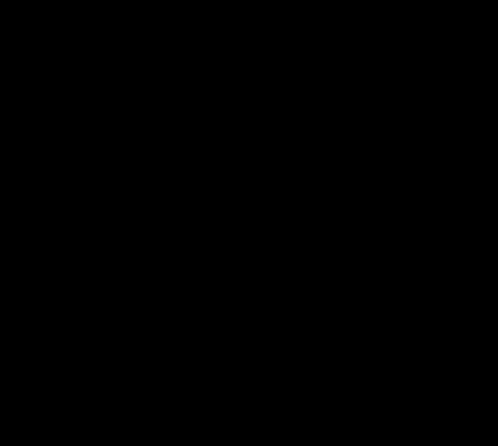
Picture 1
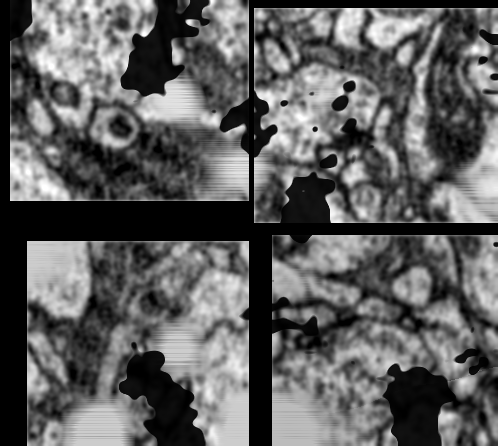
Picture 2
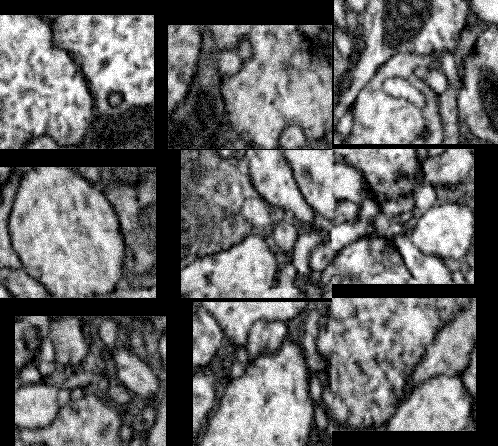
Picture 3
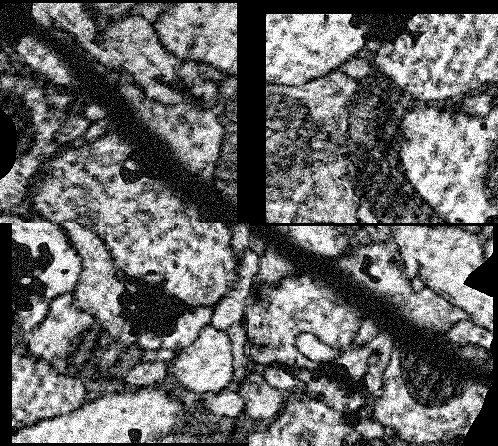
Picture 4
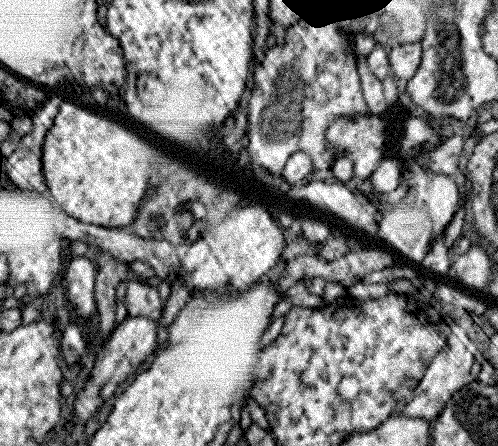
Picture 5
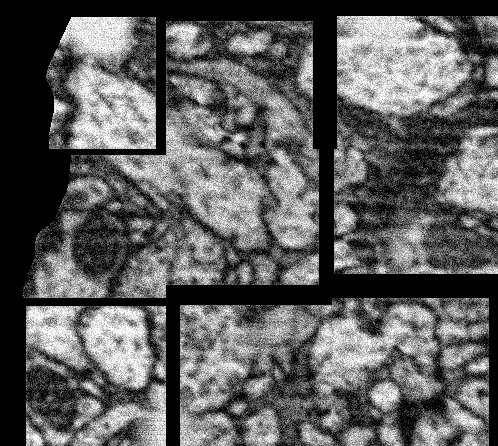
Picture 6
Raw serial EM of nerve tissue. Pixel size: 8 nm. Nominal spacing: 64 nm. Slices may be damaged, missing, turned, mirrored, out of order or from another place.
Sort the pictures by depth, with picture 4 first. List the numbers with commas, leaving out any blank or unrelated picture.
4, 3, 5, 6, 2

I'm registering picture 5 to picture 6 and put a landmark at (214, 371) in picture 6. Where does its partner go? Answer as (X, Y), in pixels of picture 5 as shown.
(396, 340)

